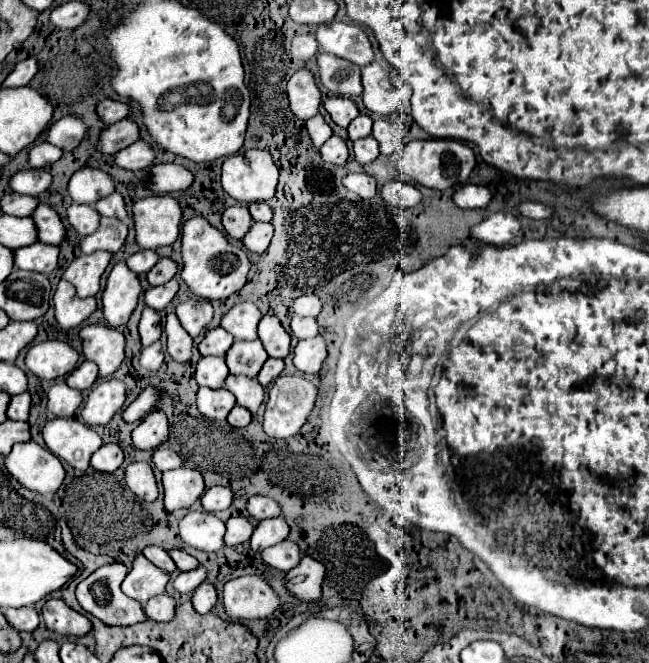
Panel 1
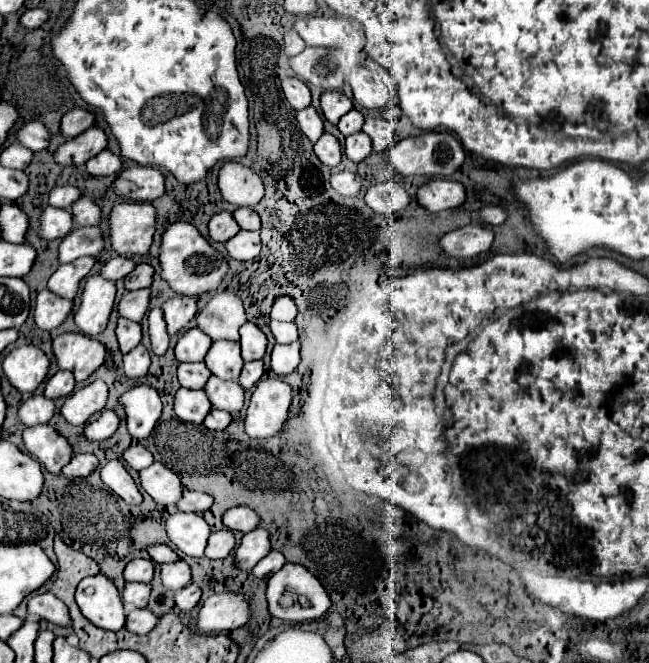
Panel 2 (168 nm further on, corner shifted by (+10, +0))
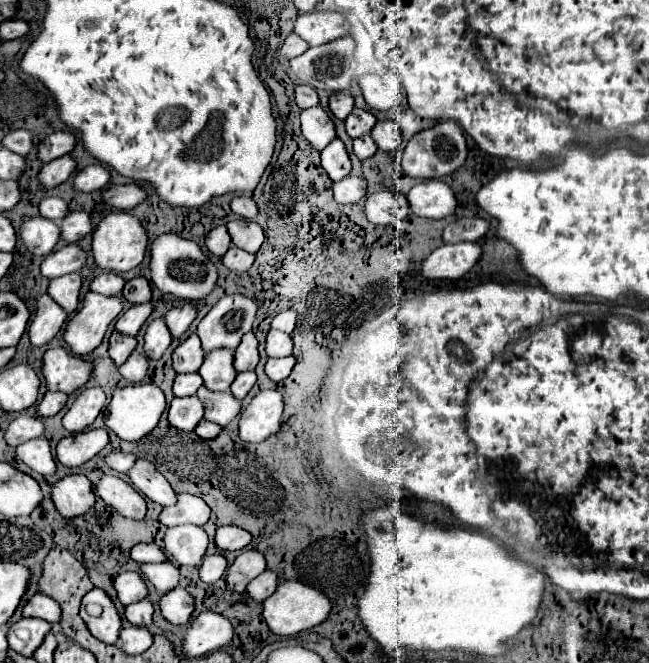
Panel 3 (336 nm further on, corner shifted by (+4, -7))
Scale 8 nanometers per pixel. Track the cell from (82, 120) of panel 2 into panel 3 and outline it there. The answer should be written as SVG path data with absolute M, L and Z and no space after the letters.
M68 129L64 131L54 131L52 135L48 135L44 141L40 141L38 145L38 157L48 163L52 159L58 159L66 153L70 153L76 145L76 135Z

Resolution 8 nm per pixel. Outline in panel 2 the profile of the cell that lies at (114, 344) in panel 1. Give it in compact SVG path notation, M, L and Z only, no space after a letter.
M60 334L52 340L52 350L60 370L70 370L76 382L84 382L98 366L102 366L106 350L96 338L84 334Z

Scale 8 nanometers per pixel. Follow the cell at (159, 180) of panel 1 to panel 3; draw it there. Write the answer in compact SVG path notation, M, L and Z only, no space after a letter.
M128 183L128 185L112 185L112 187L108 187L108 189L102 193L102 199L104 199L108 205L114 205L116 209L122 209L122 211L134 209L134 207L140 205L146 197L148 197L146 189L140 187L140 185L134 185L134 183Z

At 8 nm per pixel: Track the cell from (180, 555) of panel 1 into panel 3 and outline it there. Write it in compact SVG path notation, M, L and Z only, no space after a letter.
M140 543L140 545L136 545L132 549L132 559L138 561L138 563L166 563L166 561L170 561L168 555L154 543L150 543L150 545L142 545Z

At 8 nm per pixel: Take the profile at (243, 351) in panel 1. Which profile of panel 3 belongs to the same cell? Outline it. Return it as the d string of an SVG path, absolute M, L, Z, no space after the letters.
M214 349L206 355L204 365L198 371L204 379L204 385L212 391L228 391L238 371L234 367L234 351Z

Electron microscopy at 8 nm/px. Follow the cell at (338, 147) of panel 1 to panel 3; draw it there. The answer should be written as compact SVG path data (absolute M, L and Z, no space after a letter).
M334 139L320 155L322 155L322 167L326 169L326 173L332 181L340 181L350 173L350 169L352 169L350 157L340 139Z

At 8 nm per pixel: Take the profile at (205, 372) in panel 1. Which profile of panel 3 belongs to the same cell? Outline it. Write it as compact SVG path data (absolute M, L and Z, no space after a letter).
M188 373L188 375L176 375L174 381L174 395L176 397L188 397L196 395L196 391L202 387L202 377L198 373Z

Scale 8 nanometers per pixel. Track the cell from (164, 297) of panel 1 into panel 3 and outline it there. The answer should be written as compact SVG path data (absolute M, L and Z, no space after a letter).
M144 303L144 305L132 305L126 313L122 313L116 321L116 331L124 333L124 335L136 335L140 331L140 327L146 323L146 319L152 313L152 305Z

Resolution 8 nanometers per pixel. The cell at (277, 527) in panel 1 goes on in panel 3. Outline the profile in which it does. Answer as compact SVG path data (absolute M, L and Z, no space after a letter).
M256 549L244 551L228 567L228 571L226 571L226 585L232 591L244 593L246 585L254 577L258 577L262 571L266 571L266 557L264 557L264 553L256 553Z

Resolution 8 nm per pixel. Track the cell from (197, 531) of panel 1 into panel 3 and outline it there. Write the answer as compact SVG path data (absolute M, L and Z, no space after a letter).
M178 525L166 531L164 543L164 551L174 563L200 567L210 539L200 525Z

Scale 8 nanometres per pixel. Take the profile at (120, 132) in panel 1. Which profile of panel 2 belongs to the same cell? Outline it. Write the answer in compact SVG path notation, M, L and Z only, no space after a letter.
M94 126L82 132L80 136L58 146L58 150L54 152L54 160L58 160L60 166L80 166L86 164L86 160L90 160L98 152L102 152L106 146L108 146L108 138L104 130Z

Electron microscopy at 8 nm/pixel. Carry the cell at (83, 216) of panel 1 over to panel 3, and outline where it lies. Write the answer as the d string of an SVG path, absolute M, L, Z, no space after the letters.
M34 217L26 219L18 231L32 255L50 255L60 241L60 225L52 219Z

